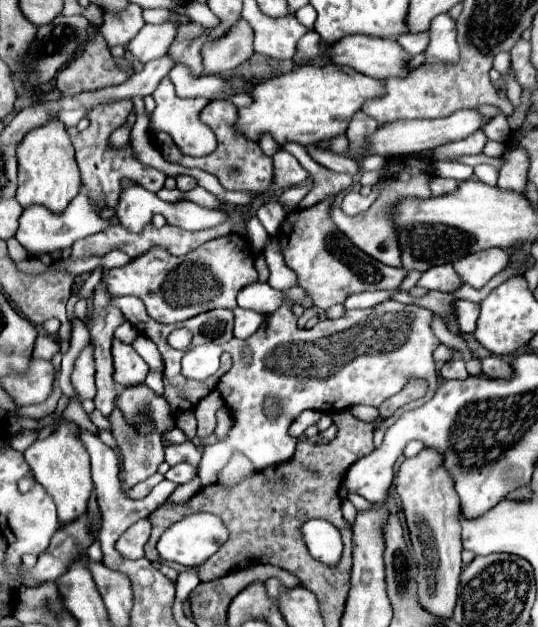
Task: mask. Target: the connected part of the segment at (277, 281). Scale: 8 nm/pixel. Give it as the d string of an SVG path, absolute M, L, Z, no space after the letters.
M274 238L272 244L264 250L264 258L266 258L268 268L270 268L268 284L270 284L274 290L290 290L290 288L298 286L296 274L292 274L292 270L284 264L284 260L282 260L282 256L280 256L280 248L276 248L276 238Z

